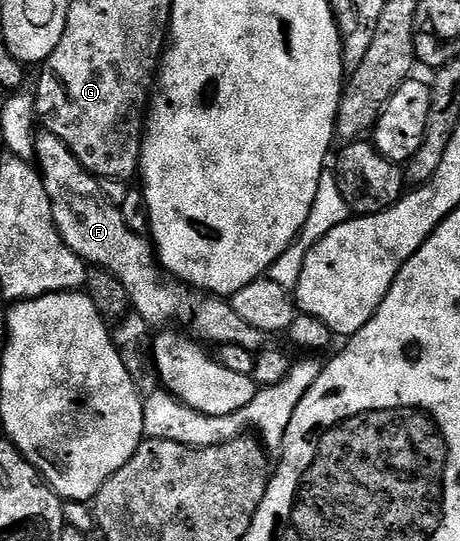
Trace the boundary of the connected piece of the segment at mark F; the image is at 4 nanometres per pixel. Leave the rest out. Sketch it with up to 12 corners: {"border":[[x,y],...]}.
{"border":[[57,134],[34,163],[53,222],[152,329],[254,354],[268,333],[163,271]]}

